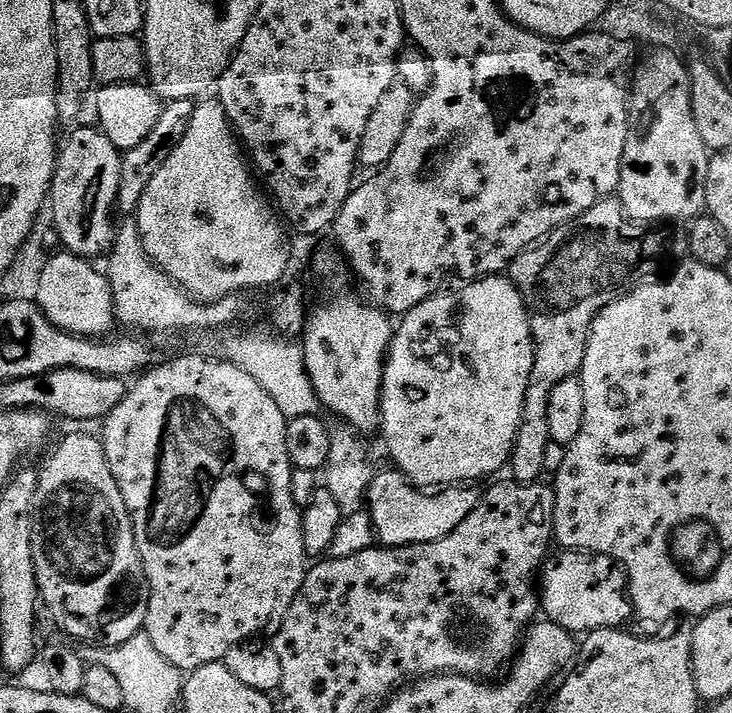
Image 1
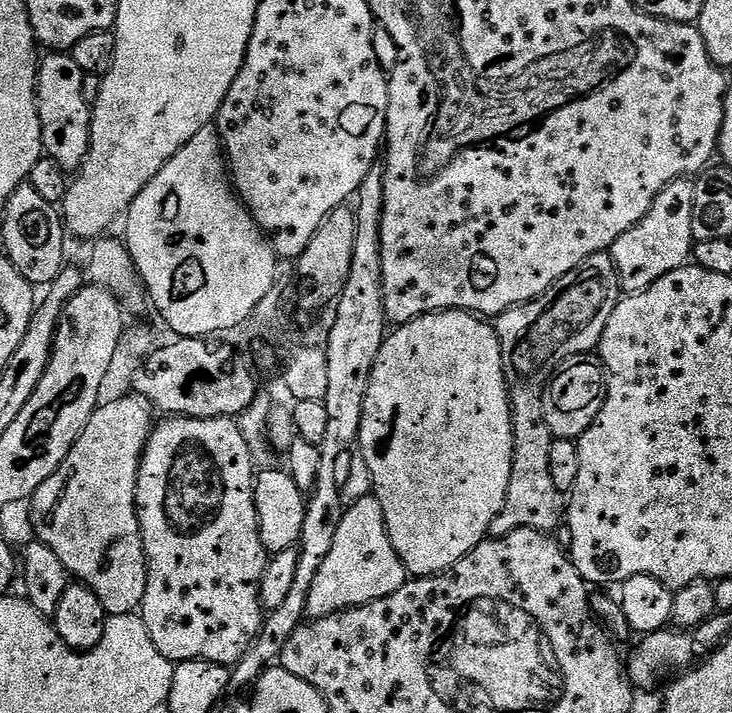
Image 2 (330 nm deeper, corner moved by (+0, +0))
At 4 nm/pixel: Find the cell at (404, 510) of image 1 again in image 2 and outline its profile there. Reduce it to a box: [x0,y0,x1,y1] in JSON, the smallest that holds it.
[307,494,409,620]

